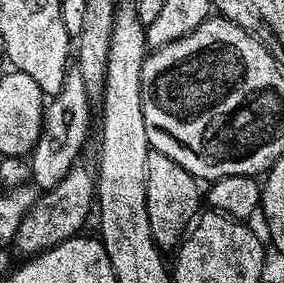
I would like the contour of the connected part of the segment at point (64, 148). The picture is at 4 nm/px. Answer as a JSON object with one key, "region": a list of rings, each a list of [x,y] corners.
{"region":[[[77,71],[67,72],[64,87],[49,98],[42,115],[42,134],[33,153],[29,154],[30,177],[39,190],[45,191],[56,187],[74,165],[79,164],[82,148],[86,145],[86,136],[90,133],[91,99],[84,89],[84,82]]]}

